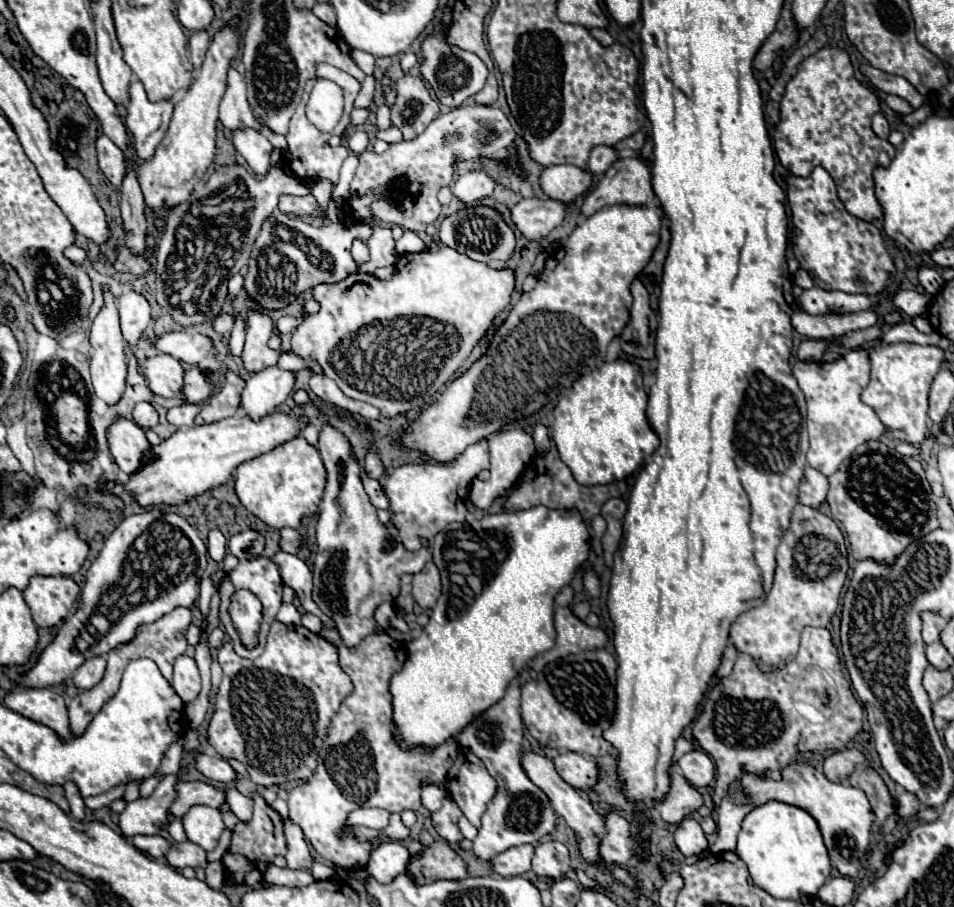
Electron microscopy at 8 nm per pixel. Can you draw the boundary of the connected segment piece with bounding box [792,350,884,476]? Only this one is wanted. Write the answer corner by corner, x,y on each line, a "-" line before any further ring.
850,350
846,356
834,360
834,362
796,362
792,368
804,396
806,396
806,406
808,406
808,434
810,434
810,450
808,450
808,464
822,474
830,476
838,470
842,460
858,448
858,444
864,444
866,440
878,440
884,434
884,424
878,420
876,412
866,406
860,400
862,390
868,386
870,380
870,362
866,352
862,350

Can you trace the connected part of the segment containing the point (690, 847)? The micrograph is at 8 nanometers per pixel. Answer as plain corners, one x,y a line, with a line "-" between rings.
684,818
676,832
674,832
674,842
678,846
678,850
684,856
694,856
694,854
704,854
708,850
708,840
704,830
700,828
700,824
694,818

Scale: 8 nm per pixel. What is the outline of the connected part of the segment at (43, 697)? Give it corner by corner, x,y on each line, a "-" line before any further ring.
26,688
22,692
10,692
4,698
4,704
22,716
52,728
62,740
70,738
68,712
58,692
50,688

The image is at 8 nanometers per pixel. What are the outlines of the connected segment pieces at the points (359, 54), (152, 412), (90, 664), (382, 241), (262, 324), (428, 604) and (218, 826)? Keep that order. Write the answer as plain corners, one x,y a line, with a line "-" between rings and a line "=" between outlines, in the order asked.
352,50
352,60
358,64
358,68
364,74
372,74
372,70
374,70
374,56
372,54
362,52
362,50
=
140,402
134,408
132,416
134,416
134,422
142,428
154,428
158,424
158,412
150,402
=
96,656
96,658
90,658
86,660
76,672
74,672
74,684
82,690
88,690
92,688
94,684
98,684
104,676
104,670
106,670
106,660
104,656
=
374,224
372,226
372,236
368,240
368,246
370,246
370,262
364,264
364,266
360,266
360,272
374,274
374,270
378,266
396,264
396,258
392,254
394,240
392,240
392,232
390,232
388,226
=
250,308
246,314
246,344
242,352
242,362
248,372
260,372
264,368
276,366
278,352
268,348
268,340
272,336
274,322
272,318
260,310
=
428,562
418,574
414,574
412,588
414,588
412,596
418,602
418,606
422,606
424,610
434,608
434,604
440,596
440,590
442,590
440,572
438,572
434,562
=
194,806
182,818
186,836
190,842
202,846
206,852
214,850
220,834
224,832
224,820
218,808
212,806

